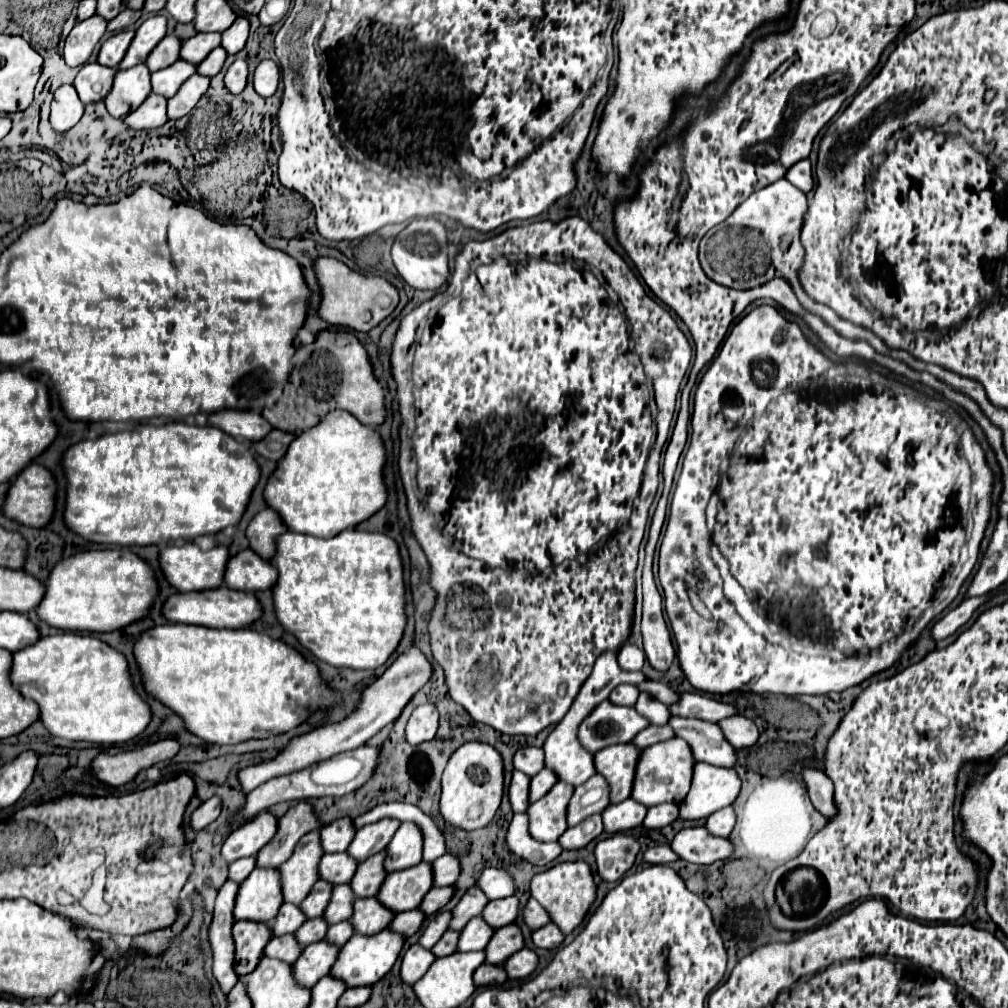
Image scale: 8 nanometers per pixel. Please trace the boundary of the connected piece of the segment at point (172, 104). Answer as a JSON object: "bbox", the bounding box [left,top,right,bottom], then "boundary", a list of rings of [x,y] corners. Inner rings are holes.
{"bbox":[168,74,210,120],"boundary":[[[194,74],[192,78],[188,78],[188,82],[184,82],[184,86],[176,92],[176,96],[172,96],[168,100],[168,116],[172,120],[176,120],[176,118],[182,118],[182,116],[190,114],[192,108],[202,98],[202,94],[208,90],[208,86],[210,86],[208,76]]]}

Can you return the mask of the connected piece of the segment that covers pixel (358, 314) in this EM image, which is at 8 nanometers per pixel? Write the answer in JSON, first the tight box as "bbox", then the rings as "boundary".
{"bbox":[316,258,400,332],"boundary":[[[318,258],[316,260],[316,274],[322,284],[322,306],[320,316],[328,324],[346,326],[356,332],[370,332],[374,326],[378,326],[384,318],[388,318],[394,308],[400,302],[400,292],[394,284],[380,276],[364,276],[352,268],[348,268],[344,262],[336,258]]]}

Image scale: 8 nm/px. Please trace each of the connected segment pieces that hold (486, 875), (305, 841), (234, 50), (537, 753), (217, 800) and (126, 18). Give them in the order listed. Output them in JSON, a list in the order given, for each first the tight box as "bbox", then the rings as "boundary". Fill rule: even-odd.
[{"bbox":[476,868,516,900],"boundary":[[[486,868],[476,886],[480,886],[488,894],[490,900],[508,898],[516,892],[512,874],[508,870],[502,870],[502,868]]]},{"bbox":[280,830,324,904],"boundary":[[[320,830],[306,834],[298,842],[292,858],[280,866],[282,894],[286,902],[300,904],[310,894],[314,882],[320,878],[318,864],[322,856],[324,856],[324,850],[320,840]]]},{"bbox":[222,16,250,54],"boundary":[[[238,16],[236,22],[226,32],[222,32],[222,44],[228,50],[228,54],[238,54],[244,48],[248,32],[250,32],[250,22],[246,16]]]},{"bbox":[514,748,544,776],"boundary":[[[542,748],[518,750],[514,756],[514,768],[528,776],[536,776],[544,768],[544,750]]]},{"bbox":[190,796,222,830],"boundary":[[[220,796],[210,798],[208,802],[204,802],[204,804],[192,814],[190,826],[192,826],[194,830],[202,830],[202,828],[210,826],[210,824],[220,816],[220,810],[222,810],[222,798],[220,798]]]},{"bbox":[108,8,142,32],"boundary":[[[124,8],[124,10],[122,10],[112,22],[108,22],[108,30],[112,30],[112,32],[124,30],[124,28],[136,24],[136,22],[140,20],[140,16],[142,16],[142,12],[138,12],[138,10],[130,10],[130,8]]]}]

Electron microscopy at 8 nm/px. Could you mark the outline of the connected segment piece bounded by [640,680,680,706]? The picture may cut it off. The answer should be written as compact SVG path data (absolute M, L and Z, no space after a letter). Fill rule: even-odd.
M648 680L648 682L640 684L640 690L642 690L642 692L650 692L654 698L658 698L660 702L664 702L666 706L670 706L670 702L676 702L676 700L680 698L678 692L674 692L670 686L666 686L666 684L662 684L662 682L652 682L652 680Z

